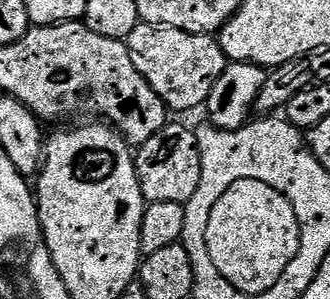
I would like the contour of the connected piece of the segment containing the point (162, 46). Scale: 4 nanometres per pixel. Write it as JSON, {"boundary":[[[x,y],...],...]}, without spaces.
{"boundary":[[[140,21],[137,28],[126,38],[127,51],[141,76],[161,96],[168,111],[195,110],[204,105],[213,92],[213,84],[225,72],[229,59],[219,46],[218,37],[209,34],[194,34],[172,26],[150,26]]]}

